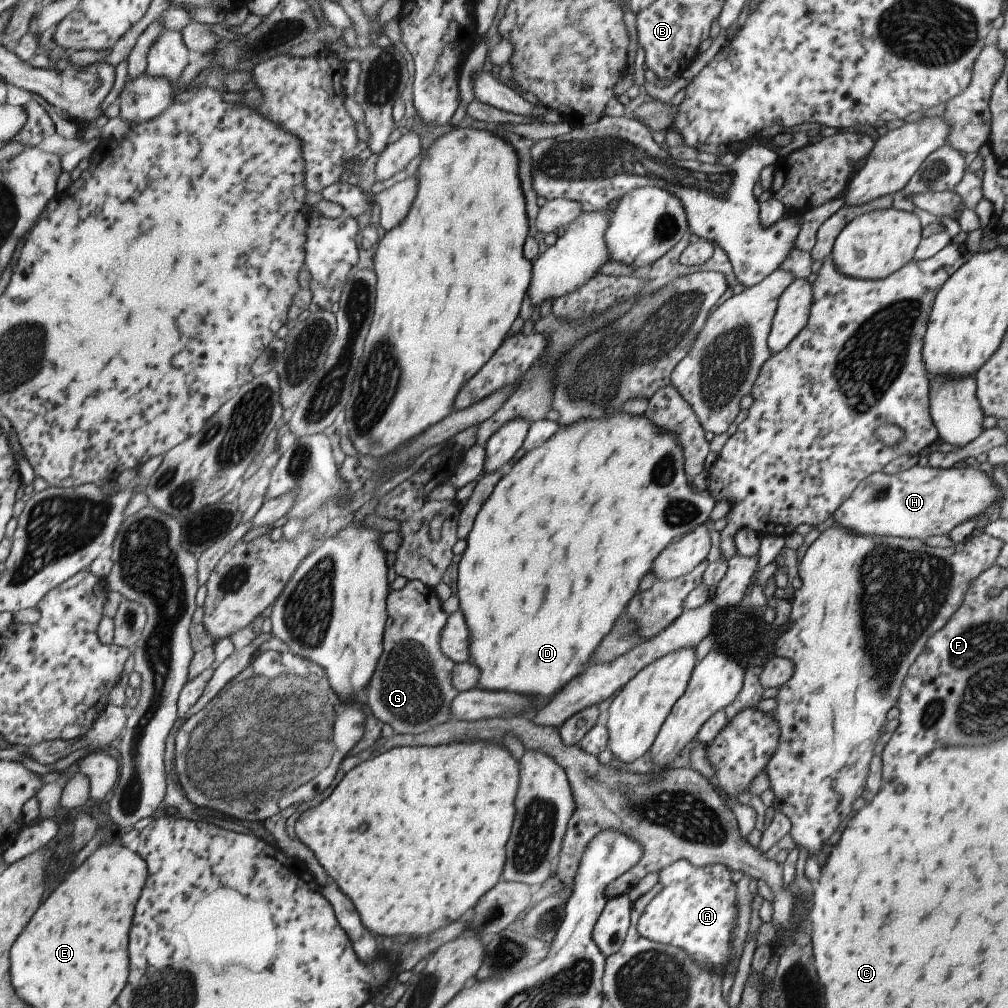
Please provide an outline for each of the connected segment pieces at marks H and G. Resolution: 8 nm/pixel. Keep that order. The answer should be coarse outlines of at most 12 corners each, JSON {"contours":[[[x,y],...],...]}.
{"contours":[[[977,467],[869,475],[833,518],[919,539],[1000,504]],[[420,580],[389,592],[363,702],[396,735],[452,720],[450,616]]]}

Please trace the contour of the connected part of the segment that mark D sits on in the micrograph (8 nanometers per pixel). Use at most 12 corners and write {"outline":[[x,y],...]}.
{"outline":[[620,410],[495,486],[459,562],[475,688],[550,702],[674,538],[681,445]]}

